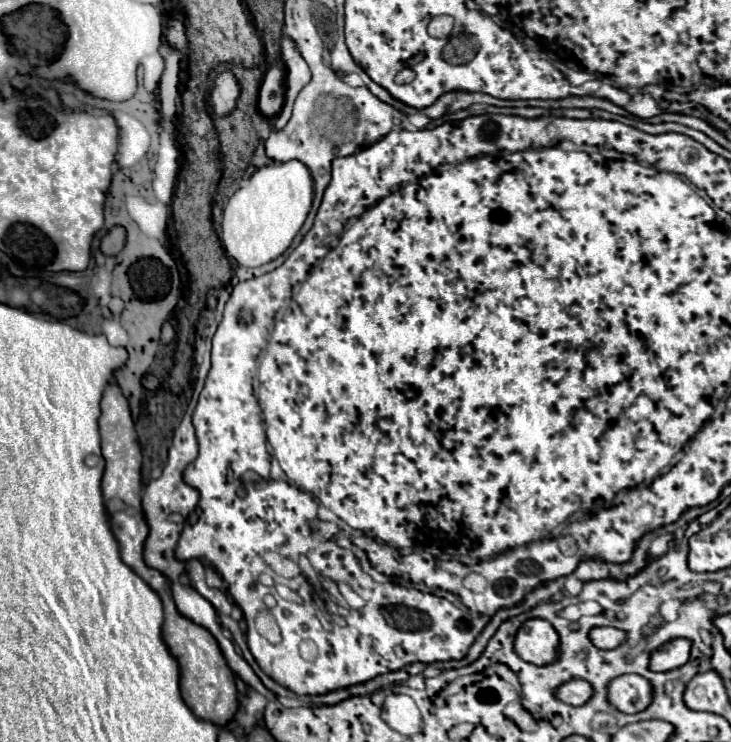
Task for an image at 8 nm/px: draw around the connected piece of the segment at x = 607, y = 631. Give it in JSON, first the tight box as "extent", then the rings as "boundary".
{"extent":[590,627,626,649],"boundary":[[[596,627],[590,631],[590,639],[600,649],[616,649],[626,641],[626,631],[616,627]]]}

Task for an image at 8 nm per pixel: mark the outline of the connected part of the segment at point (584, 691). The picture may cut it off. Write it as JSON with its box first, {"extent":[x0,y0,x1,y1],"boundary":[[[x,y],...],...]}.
{"extent":[556,679,594,707],"boundary":[[[572,679],[564,685],[560,685],[558,691],[556,691],[556,697],[560,701],[564,701],[568,705],[574,705],[574,707],[584,705],[592,695],[594,695],[592,685],[588,681],[582,681],[582,679]]]}

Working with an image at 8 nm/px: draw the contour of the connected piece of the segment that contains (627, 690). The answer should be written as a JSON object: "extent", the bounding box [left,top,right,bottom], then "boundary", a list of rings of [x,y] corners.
{"extent":[608,675,654,713],"boundary":[[[620,675],[608,685],[608,701],[622,713],[640,713],[650,705],[654,687],[638,675]]]}

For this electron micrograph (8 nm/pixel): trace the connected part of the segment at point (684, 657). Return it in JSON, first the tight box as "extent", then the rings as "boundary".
{"extent":[650,639,692,671],"boundary":[[[672,639],[660,649],[652,651],[650,655],[650,669],[652,671],[670,671],[682,667],[690,659],[692,643],[688,639]]]}

